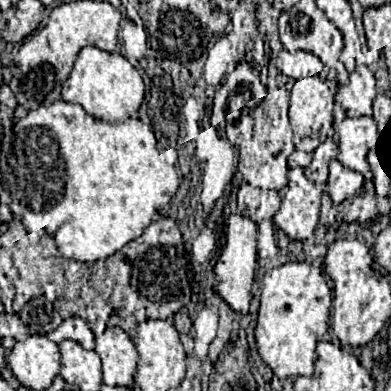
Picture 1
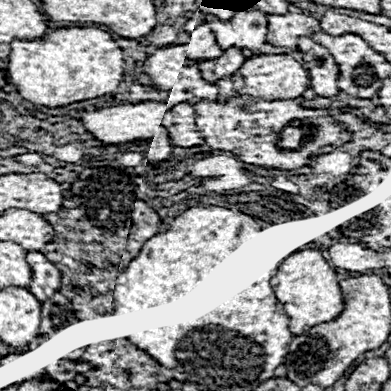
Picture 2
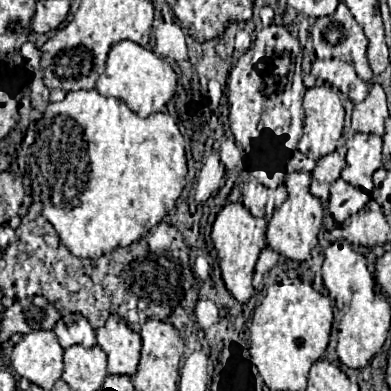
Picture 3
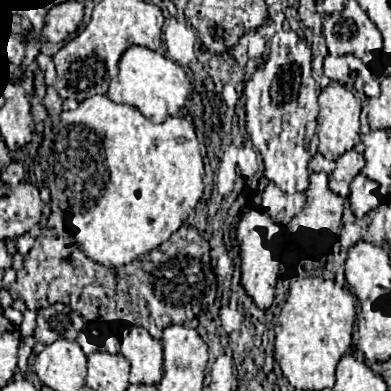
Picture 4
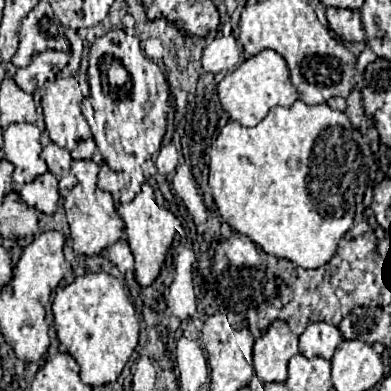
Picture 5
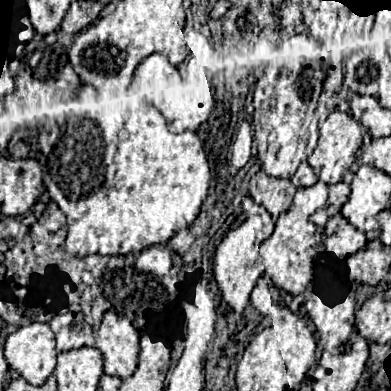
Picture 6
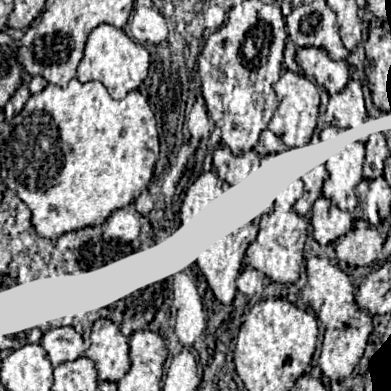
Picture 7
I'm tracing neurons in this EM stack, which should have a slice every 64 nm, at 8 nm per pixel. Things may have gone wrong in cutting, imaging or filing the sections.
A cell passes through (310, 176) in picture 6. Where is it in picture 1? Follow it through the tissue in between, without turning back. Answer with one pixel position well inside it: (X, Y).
(302, 159)

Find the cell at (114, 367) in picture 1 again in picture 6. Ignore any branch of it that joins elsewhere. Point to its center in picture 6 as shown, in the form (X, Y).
(118, 341)

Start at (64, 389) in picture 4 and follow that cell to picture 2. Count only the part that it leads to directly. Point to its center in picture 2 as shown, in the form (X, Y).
(14, 317)

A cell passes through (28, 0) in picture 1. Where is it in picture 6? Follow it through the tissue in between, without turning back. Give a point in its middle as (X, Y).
(81, 13)

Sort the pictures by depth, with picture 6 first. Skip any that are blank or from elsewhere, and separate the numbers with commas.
6, 7, 5, 3, 4, 2, 1

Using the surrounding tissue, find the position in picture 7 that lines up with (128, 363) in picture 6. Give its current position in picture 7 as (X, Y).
(124, 361)

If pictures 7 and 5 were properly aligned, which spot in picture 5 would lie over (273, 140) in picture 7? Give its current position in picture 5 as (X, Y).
(86, 145)

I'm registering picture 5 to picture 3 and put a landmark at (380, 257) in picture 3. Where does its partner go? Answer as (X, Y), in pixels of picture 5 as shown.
(5, 247)

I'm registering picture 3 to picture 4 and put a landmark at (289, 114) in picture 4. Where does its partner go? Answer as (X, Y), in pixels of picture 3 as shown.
(273, 114)

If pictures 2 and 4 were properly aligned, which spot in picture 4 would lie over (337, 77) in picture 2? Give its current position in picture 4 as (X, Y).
(340, 54)

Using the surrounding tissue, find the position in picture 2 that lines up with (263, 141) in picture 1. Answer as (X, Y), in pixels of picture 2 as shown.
(241, 126)

